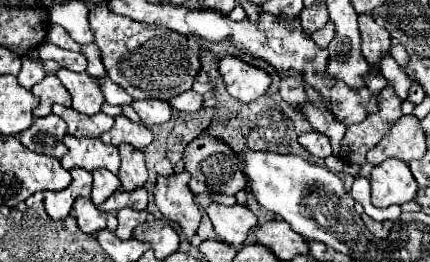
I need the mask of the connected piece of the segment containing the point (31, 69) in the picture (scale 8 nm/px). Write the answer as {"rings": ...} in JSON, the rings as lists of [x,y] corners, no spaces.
{"rings":[[[23,60],[23,68],[21,68],[21,72],[19,72],[17,78],[19,78],[19,84],[21,84],[23,88],[31,90],[33,84],[37,84],[37,82],[41,82],[41,80],[45,78],[45,70],[43,70],[43,66],[41,66],[39,60],[37,60],[37,62]]]}

